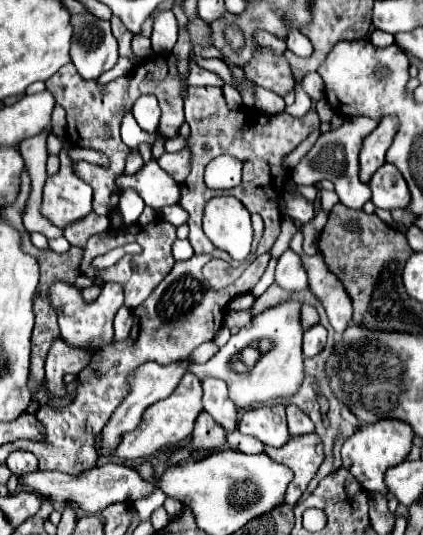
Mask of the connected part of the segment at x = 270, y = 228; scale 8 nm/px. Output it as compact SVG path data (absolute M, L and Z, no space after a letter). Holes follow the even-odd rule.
M189 87L187 97L185 97L185 119L191 127L191 137L187 147L191 149L193 155L193 167L185 183L181 183L181 199L179 205L189 213L189 241L199 253L199 223L203 215L203 207L211 197L217 195L233 195L237 197L249 213L259 213L265 223L263 239L257 247L257 255L267 253L275 239L279 237L279 227L281 227L281 211L277 209L279 195L283 193L285 181L287 181L287 169L281 167L281 161L285 155L289 155L301 141L309 137L313 129L319 127L319 115L315 109L311 109L305 117L297 119L287 113L271 115L269 119L259 115L257 111L247 113L245 109L239 111L229 111L223 91L219 87ZM219 155L231 155L239 161L243 161L243 181L233 187L233 189L209 189L203 183L203 171L207 163Z

